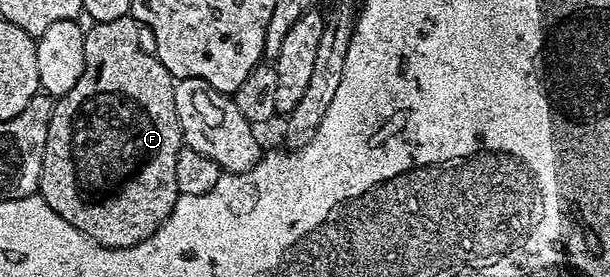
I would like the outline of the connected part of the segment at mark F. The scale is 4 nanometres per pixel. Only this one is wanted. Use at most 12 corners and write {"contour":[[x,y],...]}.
{"contour":[[135,17],[84,33],[40,196],[107,249],[170,215],[174,79]]}

